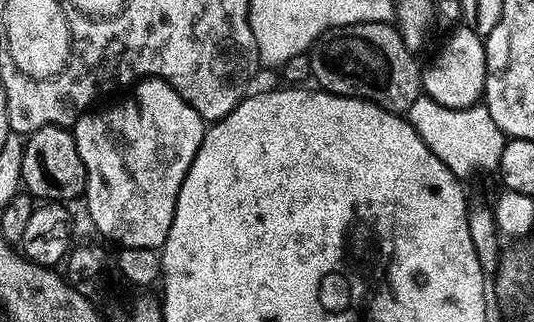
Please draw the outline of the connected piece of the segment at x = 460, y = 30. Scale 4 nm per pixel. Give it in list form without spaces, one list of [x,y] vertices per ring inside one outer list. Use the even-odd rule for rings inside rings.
[[[466,24],[455,25],[443,40],[432,62],[421,71],[423,93],[450,109],[466,109],[481,101],[485,86],[485,46],[483,37]]]

